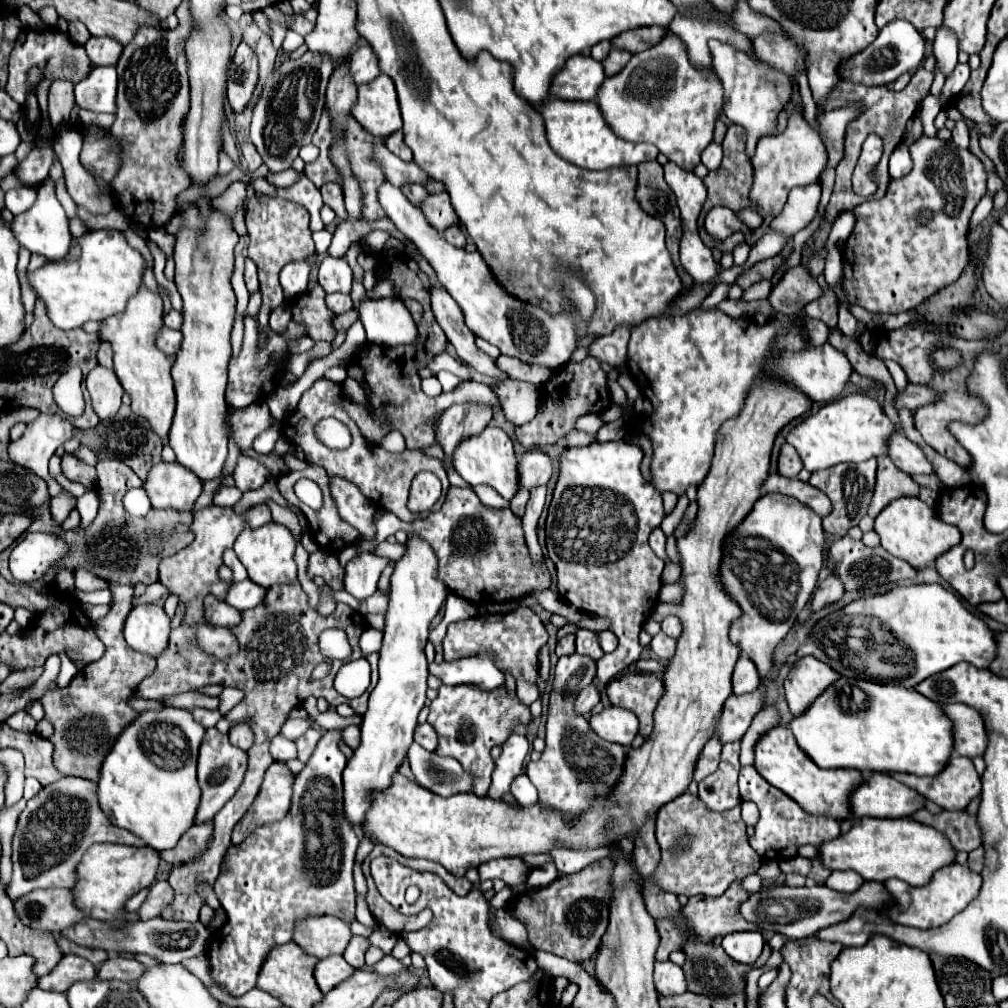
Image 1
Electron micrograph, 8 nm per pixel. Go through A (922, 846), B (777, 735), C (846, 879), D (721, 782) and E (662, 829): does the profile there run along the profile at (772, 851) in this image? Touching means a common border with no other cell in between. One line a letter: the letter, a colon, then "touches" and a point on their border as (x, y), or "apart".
A: touches (828, 840)
B: touches (790, 796)
C: apart
D: touches (739, 784)
E: touches (754, 850)

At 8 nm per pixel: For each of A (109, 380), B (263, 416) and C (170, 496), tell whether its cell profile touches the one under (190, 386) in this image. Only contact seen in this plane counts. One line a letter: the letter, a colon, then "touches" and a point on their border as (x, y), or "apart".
A: apart
B: touches (225, 423)
C: touches (190, 470)

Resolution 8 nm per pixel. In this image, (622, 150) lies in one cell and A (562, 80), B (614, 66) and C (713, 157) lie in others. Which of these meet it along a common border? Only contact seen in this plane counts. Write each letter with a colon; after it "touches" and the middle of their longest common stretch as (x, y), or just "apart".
A: touches (570, 99)
B: apart
C: apart

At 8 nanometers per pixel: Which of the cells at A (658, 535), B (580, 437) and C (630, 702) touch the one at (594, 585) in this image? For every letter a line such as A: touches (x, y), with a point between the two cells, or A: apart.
A: touches (651, 547)
B: touches (580, 445)
C: touches (614, 678)

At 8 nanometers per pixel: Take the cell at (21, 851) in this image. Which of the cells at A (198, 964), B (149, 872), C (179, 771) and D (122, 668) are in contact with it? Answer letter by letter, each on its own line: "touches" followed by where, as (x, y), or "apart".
A: apart
B: touches (102, 842)
C: touches (112, 822)
D: touches (81, 778)

